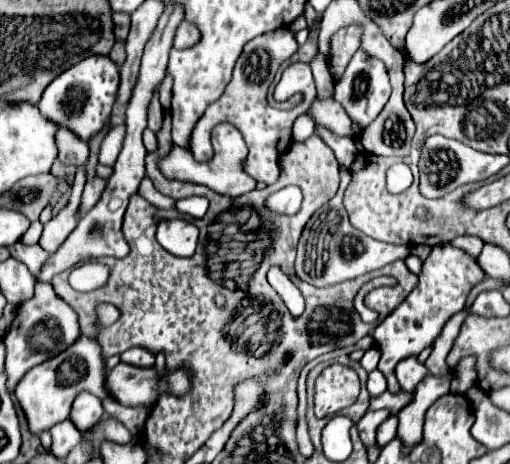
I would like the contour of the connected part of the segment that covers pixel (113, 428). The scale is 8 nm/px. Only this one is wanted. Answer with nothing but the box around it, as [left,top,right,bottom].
[89,418,133,448]

